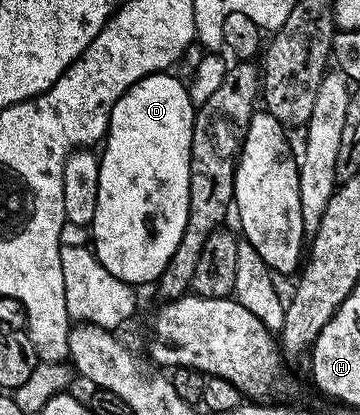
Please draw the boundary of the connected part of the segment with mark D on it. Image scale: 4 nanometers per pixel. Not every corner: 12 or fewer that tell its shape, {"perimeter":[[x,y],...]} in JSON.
{"perimeter":[[175,73],[114,104],[90,225],[155,283],[188,223],[196,110]]}

